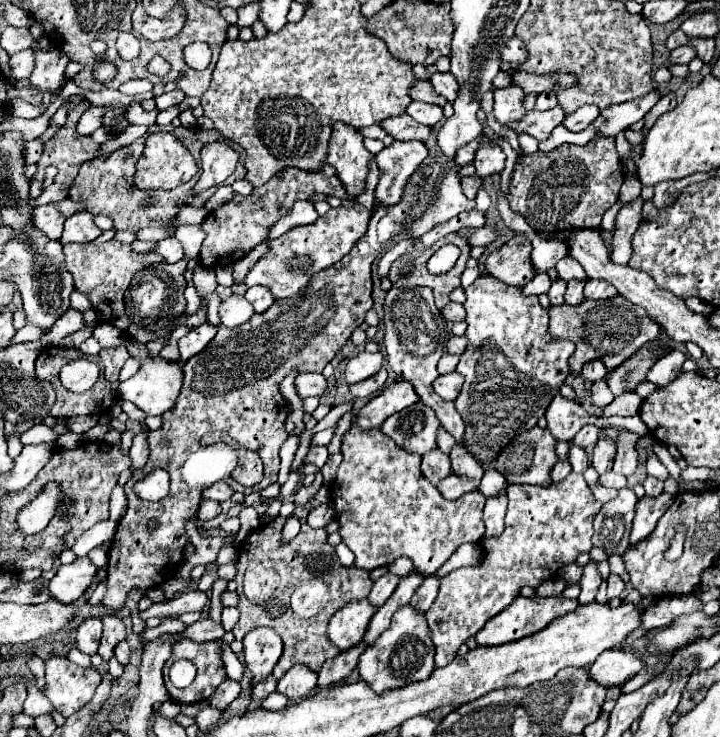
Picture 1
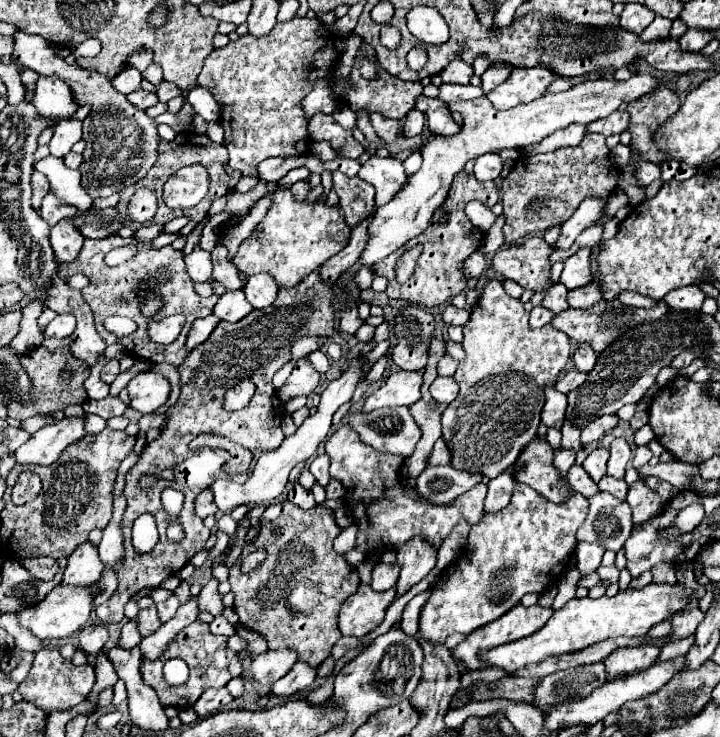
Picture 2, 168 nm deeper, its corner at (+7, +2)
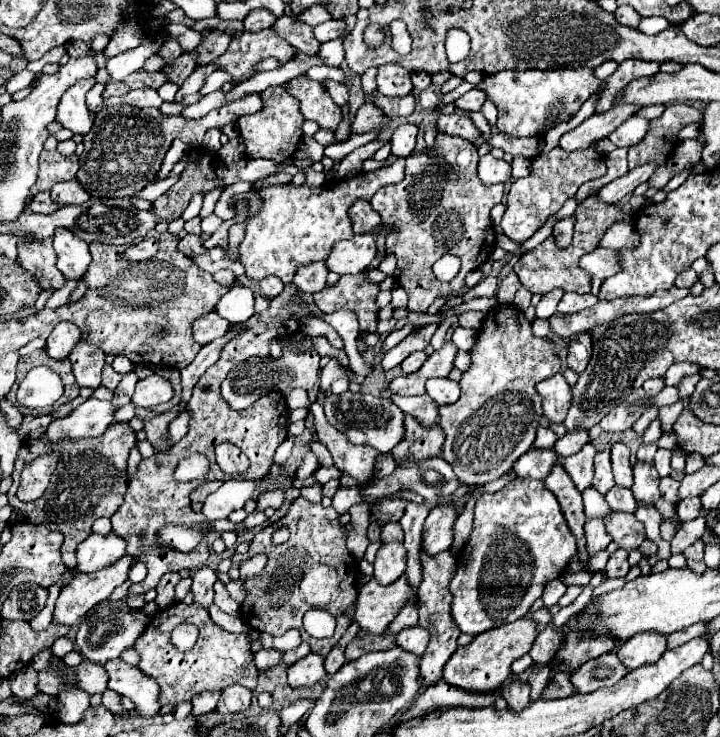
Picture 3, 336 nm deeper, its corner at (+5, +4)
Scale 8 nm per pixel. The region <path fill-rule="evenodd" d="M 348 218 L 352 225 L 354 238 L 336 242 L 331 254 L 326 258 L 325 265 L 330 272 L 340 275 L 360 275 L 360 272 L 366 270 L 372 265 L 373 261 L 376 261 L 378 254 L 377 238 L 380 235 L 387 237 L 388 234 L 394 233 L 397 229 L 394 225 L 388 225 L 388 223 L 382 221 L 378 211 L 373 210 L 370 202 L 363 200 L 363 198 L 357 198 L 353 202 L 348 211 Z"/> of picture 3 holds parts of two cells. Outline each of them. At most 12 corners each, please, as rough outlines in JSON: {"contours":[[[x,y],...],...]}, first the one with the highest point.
{"contours":[[[357,198],[348,211],[354,235],[382,223],[370,202]],[[376,229],[336,242],[325,265],[340,275],[360,275],[376,261],[377,238],[397,231]]]}

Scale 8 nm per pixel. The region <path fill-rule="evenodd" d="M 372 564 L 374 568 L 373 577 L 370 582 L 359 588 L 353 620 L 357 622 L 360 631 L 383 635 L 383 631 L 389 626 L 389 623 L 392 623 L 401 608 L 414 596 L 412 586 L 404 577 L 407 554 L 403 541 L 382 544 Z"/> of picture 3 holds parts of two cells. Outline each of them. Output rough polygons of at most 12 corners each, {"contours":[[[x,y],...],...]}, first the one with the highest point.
{"contours":[[[403,541],[384,543],[373,564],[382,586],[404,576],[407,554]],[[404,576],[359,588],[353,620],[383,635],[413,596]]]}

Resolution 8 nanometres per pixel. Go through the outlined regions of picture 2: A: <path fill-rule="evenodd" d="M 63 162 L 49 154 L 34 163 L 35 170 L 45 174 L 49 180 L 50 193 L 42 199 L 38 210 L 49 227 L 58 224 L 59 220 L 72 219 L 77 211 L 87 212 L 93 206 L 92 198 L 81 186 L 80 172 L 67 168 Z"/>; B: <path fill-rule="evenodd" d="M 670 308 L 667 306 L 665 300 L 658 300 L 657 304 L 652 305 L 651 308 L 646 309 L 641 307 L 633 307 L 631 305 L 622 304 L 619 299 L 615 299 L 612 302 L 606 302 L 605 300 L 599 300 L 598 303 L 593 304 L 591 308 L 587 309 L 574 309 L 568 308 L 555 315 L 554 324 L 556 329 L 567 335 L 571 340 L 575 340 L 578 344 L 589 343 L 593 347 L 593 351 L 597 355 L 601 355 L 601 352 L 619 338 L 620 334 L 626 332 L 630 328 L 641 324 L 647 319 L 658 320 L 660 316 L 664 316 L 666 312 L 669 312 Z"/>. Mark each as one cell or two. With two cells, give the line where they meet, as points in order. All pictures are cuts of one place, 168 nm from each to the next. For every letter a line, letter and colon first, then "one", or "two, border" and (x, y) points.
A: two, border (50, 193), (72, 204), (78, 210)
B: one

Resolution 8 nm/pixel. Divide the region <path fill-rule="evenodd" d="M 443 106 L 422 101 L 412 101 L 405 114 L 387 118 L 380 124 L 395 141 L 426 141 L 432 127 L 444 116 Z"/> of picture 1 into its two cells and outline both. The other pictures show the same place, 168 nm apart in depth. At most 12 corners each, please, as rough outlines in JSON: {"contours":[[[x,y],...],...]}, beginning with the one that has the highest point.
{"contours":[[[412,101],[405,114],[433,127],[444,116],[439,104]],[[408,114],[387,118],[379,126],[395,141],[426,141],[431,126]]]}

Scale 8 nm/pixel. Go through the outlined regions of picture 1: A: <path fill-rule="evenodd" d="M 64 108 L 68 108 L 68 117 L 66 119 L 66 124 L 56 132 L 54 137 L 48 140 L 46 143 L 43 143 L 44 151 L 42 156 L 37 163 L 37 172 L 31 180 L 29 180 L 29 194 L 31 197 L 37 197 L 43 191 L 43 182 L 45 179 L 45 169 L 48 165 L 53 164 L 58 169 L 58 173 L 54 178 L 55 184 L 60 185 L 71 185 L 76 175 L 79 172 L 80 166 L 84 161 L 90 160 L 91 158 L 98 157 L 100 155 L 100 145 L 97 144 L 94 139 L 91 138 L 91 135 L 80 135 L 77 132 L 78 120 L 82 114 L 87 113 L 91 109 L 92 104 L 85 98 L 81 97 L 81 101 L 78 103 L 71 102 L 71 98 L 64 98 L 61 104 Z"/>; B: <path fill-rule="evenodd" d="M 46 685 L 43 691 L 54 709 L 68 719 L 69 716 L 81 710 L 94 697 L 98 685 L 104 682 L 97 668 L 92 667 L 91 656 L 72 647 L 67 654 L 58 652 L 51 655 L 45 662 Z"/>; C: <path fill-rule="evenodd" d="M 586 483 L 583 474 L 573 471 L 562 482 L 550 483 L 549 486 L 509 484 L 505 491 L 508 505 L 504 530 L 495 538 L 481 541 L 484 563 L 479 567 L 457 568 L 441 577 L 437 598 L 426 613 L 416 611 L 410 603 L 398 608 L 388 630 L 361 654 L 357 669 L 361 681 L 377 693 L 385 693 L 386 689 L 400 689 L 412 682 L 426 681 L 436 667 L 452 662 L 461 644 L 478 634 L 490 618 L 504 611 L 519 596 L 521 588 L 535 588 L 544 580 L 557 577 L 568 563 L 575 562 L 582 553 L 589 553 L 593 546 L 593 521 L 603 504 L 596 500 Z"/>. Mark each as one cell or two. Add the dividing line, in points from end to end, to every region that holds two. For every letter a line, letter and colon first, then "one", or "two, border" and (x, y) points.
A: one
B: two, border (65, 654), (73, 663), (84, 667), (91, 667)
C: two, border (425, 613), (431, 642), (435, 648), (434, 662), (437, 666)

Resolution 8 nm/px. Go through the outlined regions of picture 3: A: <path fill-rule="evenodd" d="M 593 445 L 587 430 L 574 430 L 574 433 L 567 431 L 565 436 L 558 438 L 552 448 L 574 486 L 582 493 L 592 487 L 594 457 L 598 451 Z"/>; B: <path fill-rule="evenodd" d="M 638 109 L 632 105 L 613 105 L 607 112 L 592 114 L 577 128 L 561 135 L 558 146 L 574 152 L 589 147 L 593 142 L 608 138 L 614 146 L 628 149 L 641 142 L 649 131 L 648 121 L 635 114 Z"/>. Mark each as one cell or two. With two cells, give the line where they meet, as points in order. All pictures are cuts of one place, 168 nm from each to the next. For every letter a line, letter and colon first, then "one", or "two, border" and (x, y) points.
A: two, border (590, 442), (585, 443), (571, 455), (559, 459)
B: two, border (634, 113), (627, 117), (608, 137)

